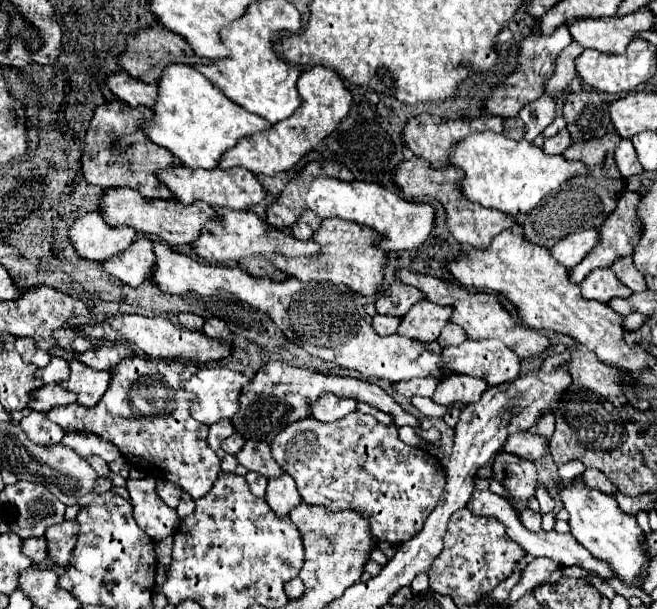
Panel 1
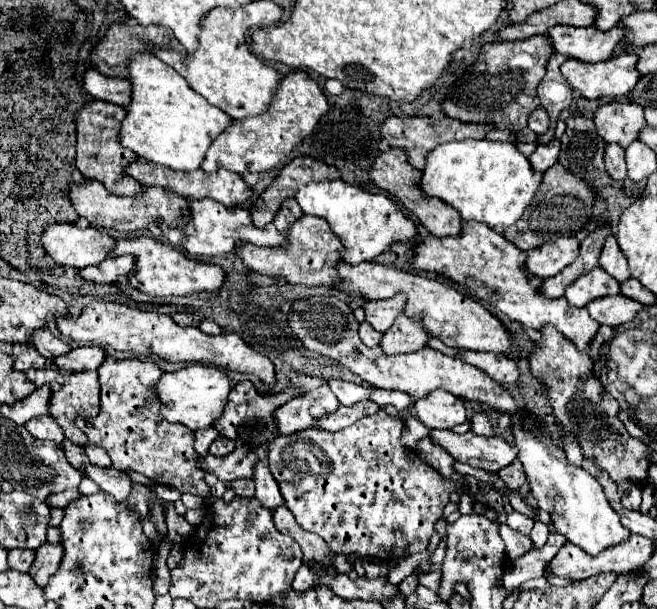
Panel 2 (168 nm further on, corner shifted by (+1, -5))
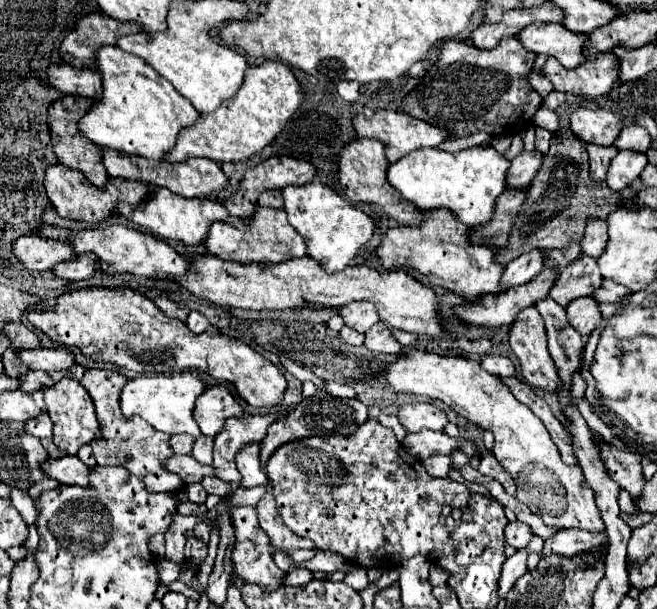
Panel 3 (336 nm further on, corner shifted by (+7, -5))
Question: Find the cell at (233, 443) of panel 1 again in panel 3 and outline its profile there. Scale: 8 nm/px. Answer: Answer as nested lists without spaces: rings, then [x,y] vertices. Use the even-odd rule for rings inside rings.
[[[201,435],[201,439],[197,439],[191,449],[191,457],[203,465],[211,465],[213,463],[213,437]]]

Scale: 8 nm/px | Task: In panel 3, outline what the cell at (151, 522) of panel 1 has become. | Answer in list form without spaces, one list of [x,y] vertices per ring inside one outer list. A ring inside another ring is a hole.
[[[59,457],[59,459],[47,459],[41,463],[41,471],[59,483],[65,485],[79,485],[87,487],[89,483],[89,467],[77,459],[77,457]]]

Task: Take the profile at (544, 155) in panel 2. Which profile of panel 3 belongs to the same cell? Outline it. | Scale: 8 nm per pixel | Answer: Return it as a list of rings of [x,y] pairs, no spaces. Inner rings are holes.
[[[523,151],[521,155],[517,155],[507,169],[507,177],[505,177],[507,189],[527,189],[531,179],[541,167],[541,161],[543,161],[543,155],[539,155],[537,151],[531,151],[531,153]]]

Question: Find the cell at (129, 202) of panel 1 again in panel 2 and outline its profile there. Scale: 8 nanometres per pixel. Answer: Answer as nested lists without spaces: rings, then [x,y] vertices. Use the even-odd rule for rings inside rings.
[[[85,181],[83,185],[73,185],[69,191],[69,199],[75,211],[85,217],[97,229],[115,229],[121,233],[143,231],[157,223],[167,223],[169,227],[177,227],[185,223],[185,211],[189,211],[187,199],[173,195],[171,191],[161,191],[161,187],[145,187],[145,191],[137,197],[119,197],[107,191],[97,181]]]

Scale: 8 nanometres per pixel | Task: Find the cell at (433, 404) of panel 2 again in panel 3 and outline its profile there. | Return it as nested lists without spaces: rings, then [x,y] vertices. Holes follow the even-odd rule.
[[[431,403],[403,405],[397,411],[397,419],[407,431],[419,431],[425,427],[433,431],[441,431],[447,425],[447,415]]]

